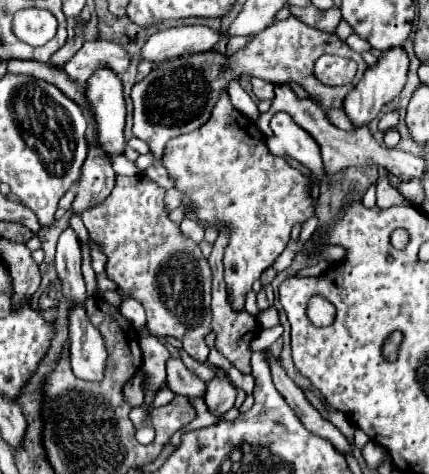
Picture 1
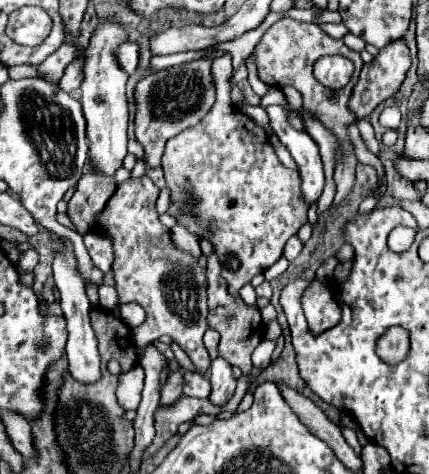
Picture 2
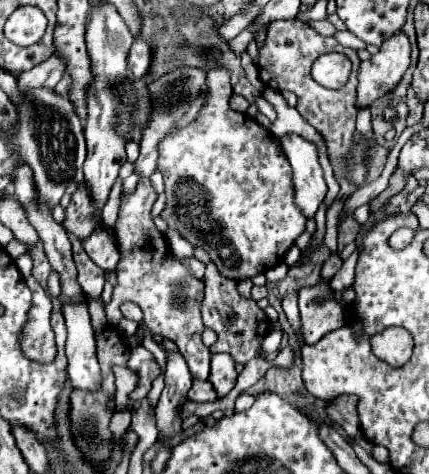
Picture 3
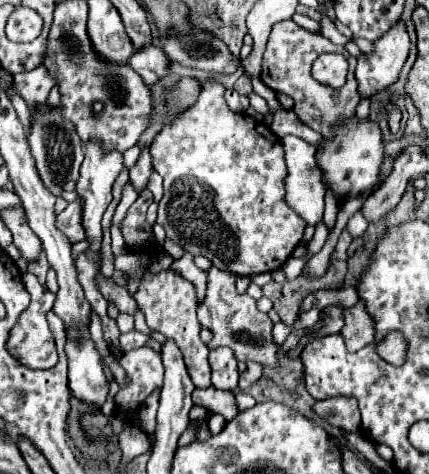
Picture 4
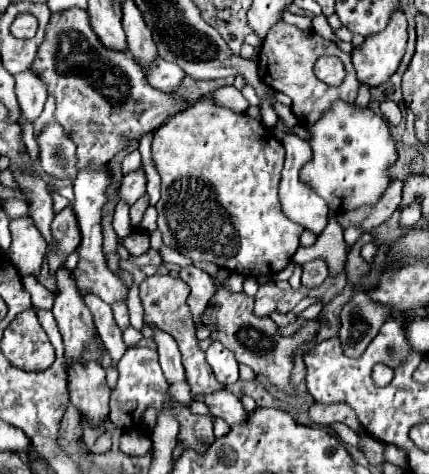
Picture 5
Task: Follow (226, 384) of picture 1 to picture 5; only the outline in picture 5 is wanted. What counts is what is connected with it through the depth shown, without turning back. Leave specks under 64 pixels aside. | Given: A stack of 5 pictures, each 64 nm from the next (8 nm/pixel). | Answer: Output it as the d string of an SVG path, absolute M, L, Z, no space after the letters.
M212 342L206 350L206 362L212 366L218 382L232 384L238 380L238 362L230 350L226 350L220 342Z

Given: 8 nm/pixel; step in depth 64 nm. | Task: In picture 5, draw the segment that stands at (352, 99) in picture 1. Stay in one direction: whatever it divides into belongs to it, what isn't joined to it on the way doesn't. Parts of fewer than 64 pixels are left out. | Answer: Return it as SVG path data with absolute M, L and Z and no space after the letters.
M396 10L384 32L368 36L364 44L352 50L352 62L358 72L358 80L368 86L378 86L386 82L400 66L406 48L406 16Z

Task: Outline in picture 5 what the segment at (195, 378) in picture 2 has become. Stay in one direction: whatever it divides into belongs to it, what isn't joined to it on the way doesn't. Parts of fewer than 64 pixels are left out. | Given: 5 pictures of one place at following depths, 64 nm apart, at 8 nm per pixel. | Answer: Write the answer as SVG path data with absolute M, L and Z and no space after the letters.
M220 390L210 396L196 396L196 400L202 400L210 408L212 416L226 420L230 426L248 422L248 412L244 410L242 402L228 390Z

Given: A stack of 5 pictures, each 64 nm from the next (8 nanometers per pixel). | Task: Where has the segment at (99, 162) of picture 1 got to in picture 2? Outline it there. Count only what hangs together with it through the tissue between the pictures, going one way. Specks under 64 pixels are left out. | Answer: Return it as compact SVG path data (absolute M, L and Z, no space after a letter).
M86 170L86 174L76 184L74 196L68 202L68 216L78 234L84 236L94 230L96 216L104 210L114 190L114 178L104 178L92 170Z

